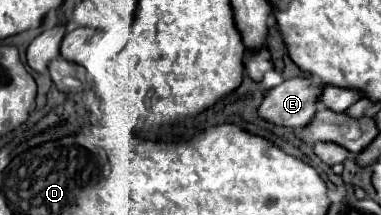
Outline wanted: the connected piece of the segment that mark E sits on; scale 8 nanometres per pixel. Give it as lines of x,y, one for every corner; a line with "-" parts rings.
291,78
283,84
271,88
261,106
259,116
287,128
305,128
307,122
313,120
319,104
319,96
323,94
323,84
313,86
311,78

